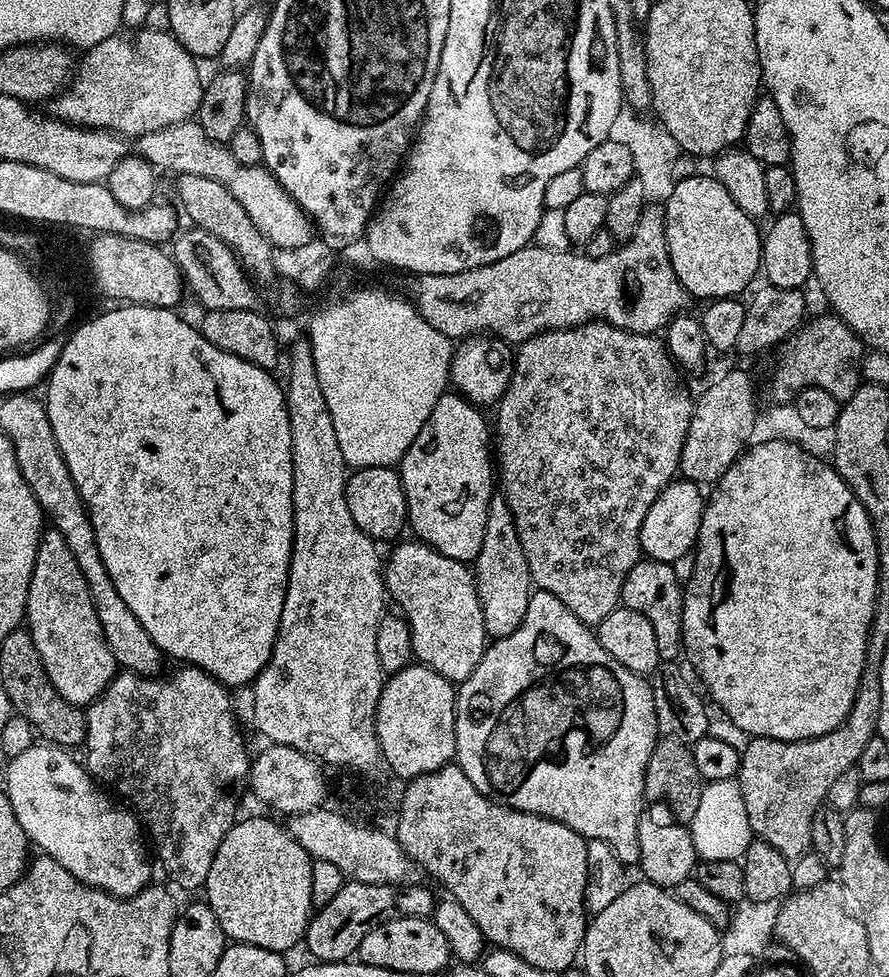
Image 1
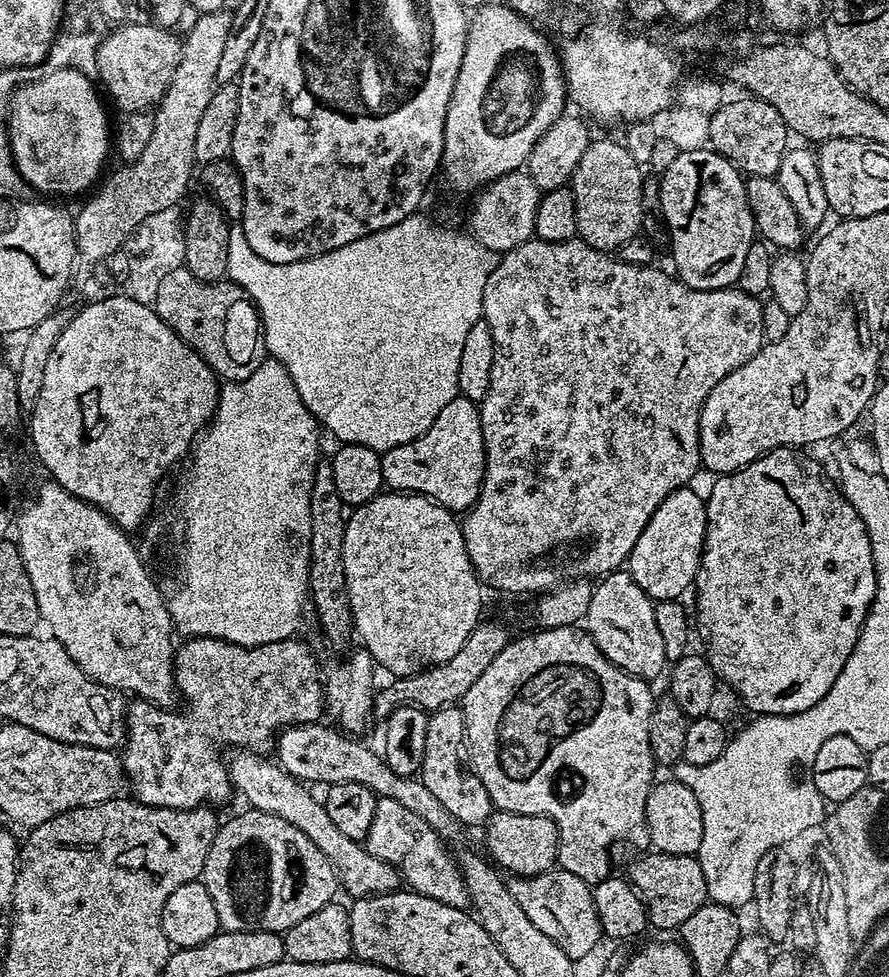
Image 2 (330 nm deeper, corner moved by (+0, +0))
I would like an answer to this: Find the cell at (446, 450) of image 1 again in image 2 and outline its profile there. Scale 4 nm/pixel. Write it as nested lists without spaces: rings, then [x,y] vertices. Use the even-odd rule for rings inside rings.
[[[457,394],[453,400],[446,402],[442,414],[438,414],[438,418],[434,418],[434,422],[430,426],[430,430],[426,430],[426,434],[422,434],[414,442],[394,446],[381,455],[380,461],[382,462],[382,478],[389,489],[405,494],[426,496],[453,514],[467,513],[479,498],[480,487],[484,481],[484,439],[482,438],[482,422],[477,401],[468,400]]]

